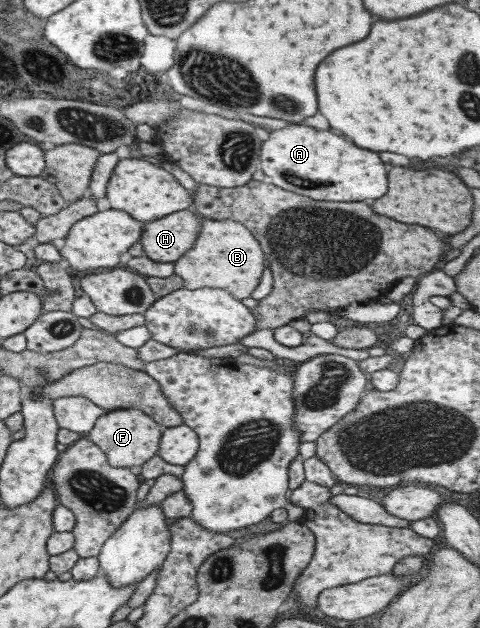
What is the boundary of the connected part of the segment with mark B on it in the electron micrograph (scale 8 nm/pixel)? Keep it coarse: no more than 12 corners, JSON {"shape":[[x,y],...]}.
{"shape":[[199,218],[173,262],[183,287],[249,297],[264,269],[253,235]]}

